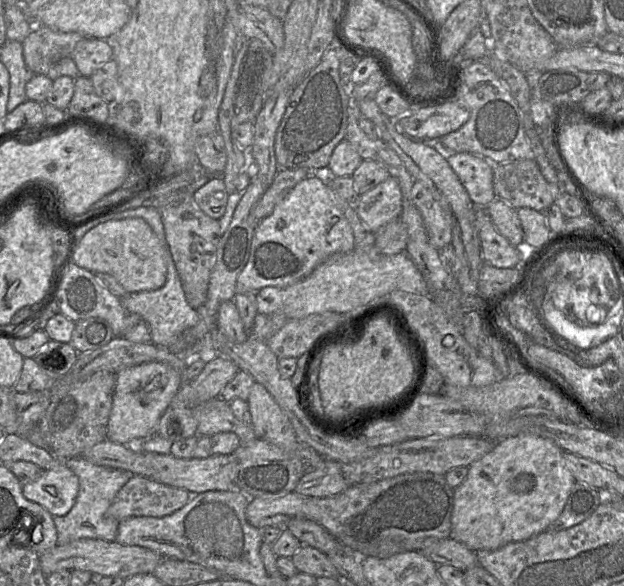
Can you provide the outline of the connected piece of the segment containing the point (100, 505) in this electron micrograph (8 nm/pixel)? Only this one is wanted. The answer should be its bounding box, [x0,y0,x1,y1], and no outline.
[53,457,134,545]

